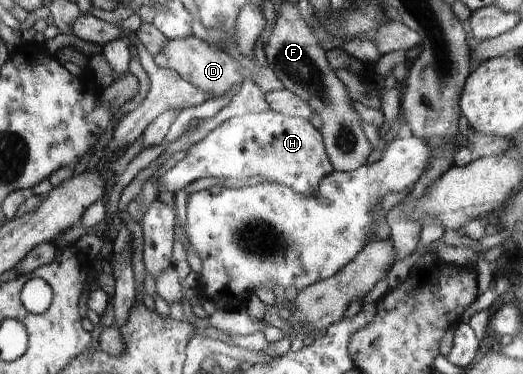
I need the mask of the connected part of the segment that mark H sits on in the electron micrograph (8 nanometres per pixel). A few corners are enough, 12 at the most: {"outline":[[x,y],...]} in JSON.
{"outline":[[232,117],[159,178],[250,178],[316,196],[333,171],[308,119]]}

